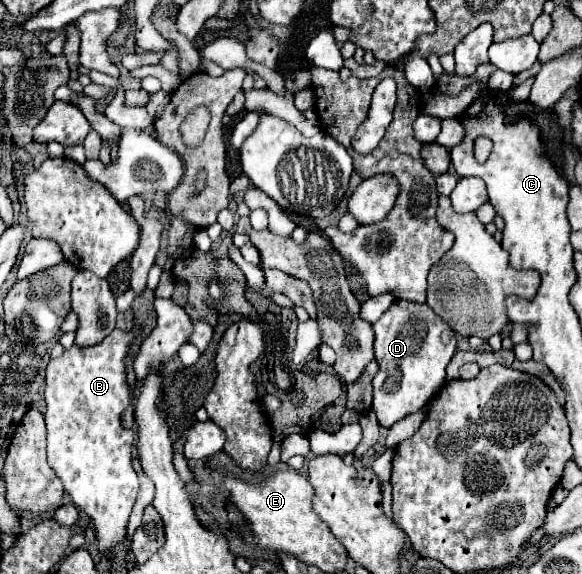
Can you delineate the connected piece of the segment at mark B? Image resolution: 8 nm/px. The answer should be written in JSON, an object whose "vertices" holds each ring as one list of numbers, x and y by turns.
{"vertices":[[130,327,130,329,114,329,106,339,102,339,98,345,94,347,80,347,80,345,72,345,70,349,66,349,58,359,52,359,46,367,46,403,48,403,48,409,44,413,46,417,46,427,48,427,48,465,56,471,56,475,62,479,64,483,64,489,66,493,72,497,72,501,76,503,76,507,80,507,86,515,90,515,90,519,94,521,94,529,96,529,96,537,98,537,98,545,100,545,100,551,108,551,110,547,114,547,116,543,122,543,126,541,126,523,128,523,128,515,134,507,134,501,136,501,136,495,138,495,138,489,140,489,140,481,138,481,138,475,132,467,132,447,134,447,134,441,136,441,136,435,134,431,130,429,124,429,120,425,120,417,122,413,132,405,132,397,130,397,130,391,128,391,128,383,126,383,126,357,130,353,130,347,132,343,136,341,136,337,140,335,140,327]]}

